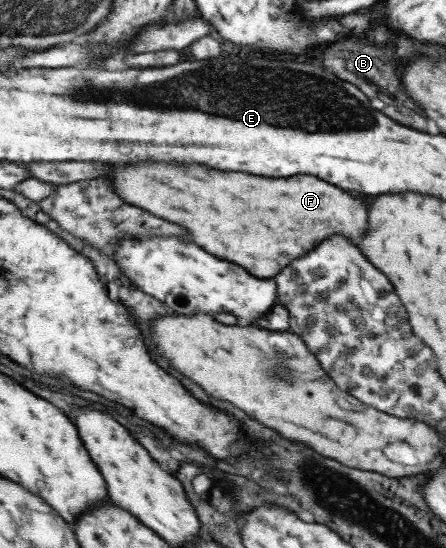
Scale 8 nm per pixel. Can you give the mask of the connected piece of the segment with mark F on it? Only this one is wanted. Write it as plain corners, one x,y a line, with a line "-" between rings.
140,162
128,166
114,166
108,174
110,184
116,188
128,205
138,206
154,216
182,224
192,234
194,242
208,248
220,260
232,260
248,268
254,276
272,278
292,264
302,252
306,254
318,240
332,234
346,234
356,246
356,238
366,230
366,208
360,200
354,200
348,192
328,184
316,176
294,176
294,178
266,178
246,172
222,172
204,164
168,164
168,162

